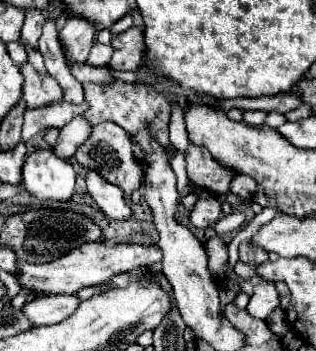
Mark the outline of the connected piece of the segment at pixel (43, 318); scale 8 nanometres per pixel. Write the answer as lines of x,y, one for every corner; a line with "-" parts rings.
52,295
52,297
36,297
24,305
26,317
38,325
54,325
62,319
70,317
80,305
78,295

